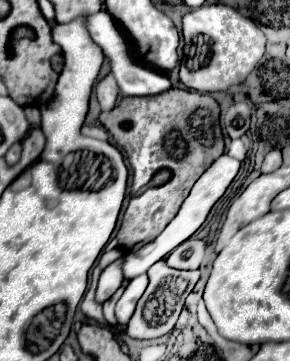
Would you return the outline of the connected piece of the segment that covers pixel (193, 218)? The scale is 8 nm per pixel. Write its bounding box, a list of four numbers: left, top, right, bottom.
[160,154,240,258]

